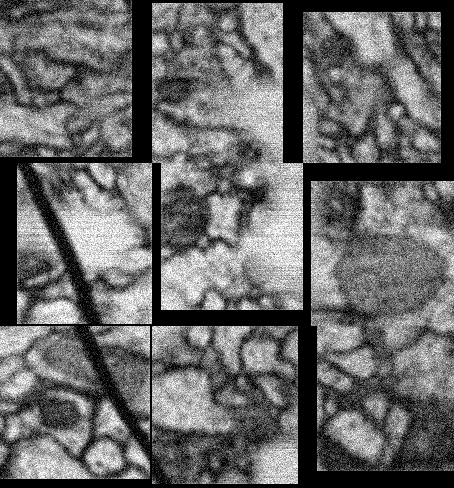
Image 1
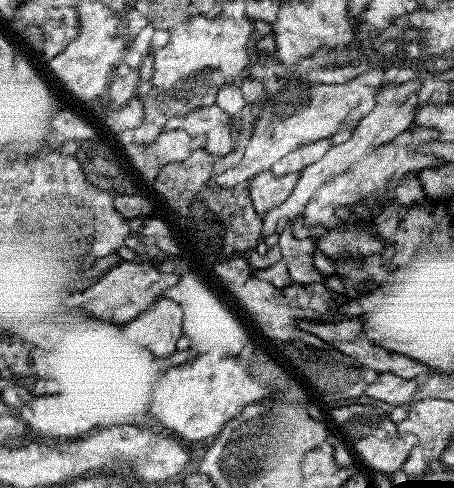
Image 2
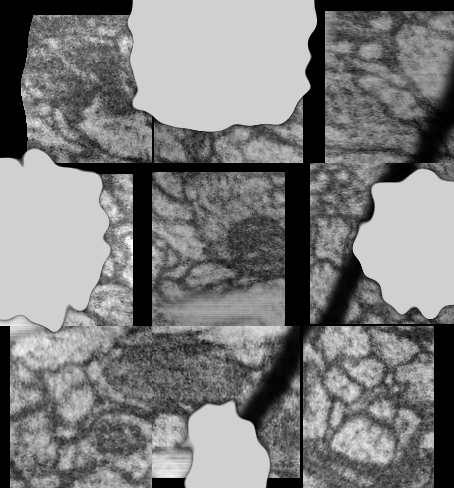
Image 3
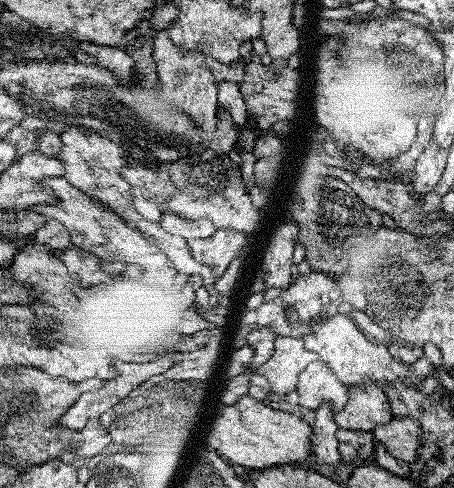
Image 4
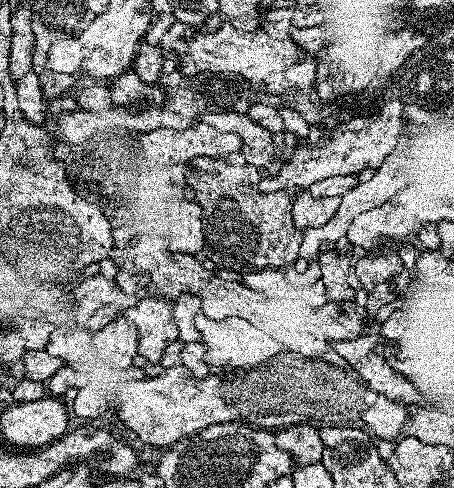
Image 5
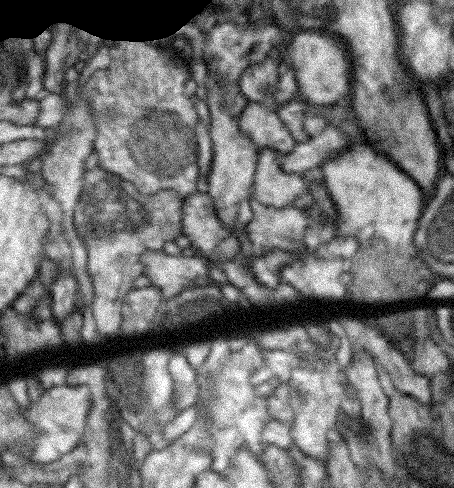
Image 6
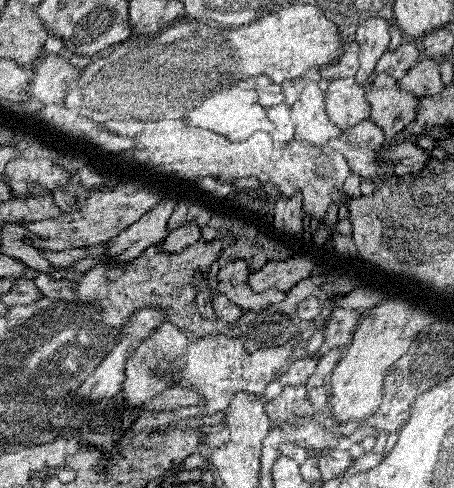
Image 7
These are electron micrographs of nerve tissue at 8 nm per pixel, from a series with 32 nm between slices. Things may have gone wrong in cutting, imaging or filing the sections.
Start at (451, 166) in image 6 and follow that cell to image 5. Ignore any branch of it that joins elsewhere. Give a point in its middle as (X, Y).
(153, 486)

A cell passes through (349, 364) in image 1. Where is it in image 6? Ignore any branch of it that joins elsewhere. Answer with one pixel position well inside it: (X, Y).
(259, 81)

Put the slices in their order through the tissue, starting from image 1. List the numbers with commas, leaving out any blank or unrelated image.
1, 3, 7, 5, 2, 4, 6

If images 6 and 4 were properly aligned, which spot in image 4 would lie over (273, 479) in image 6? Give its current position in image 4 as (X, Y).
(14, 208)

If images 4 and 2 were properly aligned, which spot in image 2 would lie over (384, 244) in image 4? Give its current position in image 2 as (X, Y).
(68, 180)

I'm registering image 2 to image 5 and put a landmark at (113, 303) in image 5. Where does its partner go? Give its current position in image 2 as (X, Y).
(151, 287)

